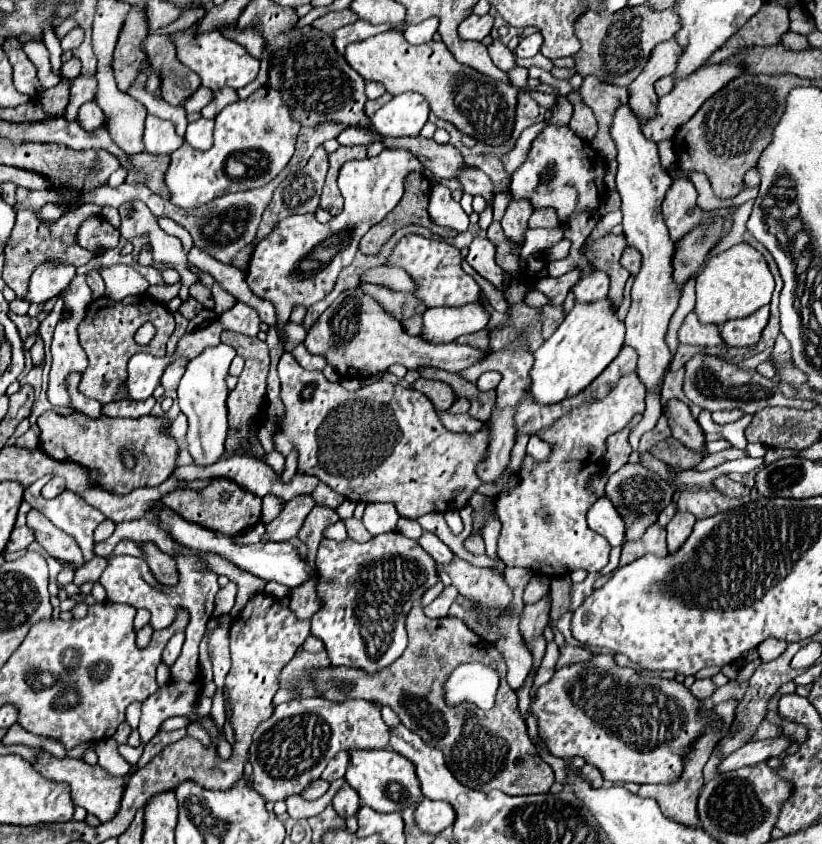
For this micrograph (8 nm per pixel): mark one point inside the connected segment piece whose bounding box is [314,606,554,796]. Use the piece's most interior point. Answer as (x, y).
(490, 750)

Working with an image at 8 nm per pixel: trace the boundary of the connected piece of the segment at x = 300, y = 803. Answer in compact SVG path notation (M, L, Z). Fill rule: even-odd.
M344 778L334 781L334 784L330 784L330 790L328 790L322 798L318 798L318 800L314 800L314 802L304 800L302 796L290 796L290 798L286 800L290 818L294 818L294 820L302 820L302 818L312 818L312 816L320 814L320 812L332 802L332 798L334 798L334 790L338 790L338 786L342 786L344 782Z

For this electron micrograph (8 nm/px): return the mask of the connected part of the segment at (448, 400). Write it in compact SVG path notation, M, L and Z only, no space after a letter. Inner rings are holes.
M418 378L414 384L412 384L414 390L418 392L424 392L428 396L428 400L434 404L436 412L442 412L442 410L448 410L452 406L452 402L456 400L454 398L454 392L450 390L450 386L446 386L444 382L436 382L436 380L424 380L424 378Z

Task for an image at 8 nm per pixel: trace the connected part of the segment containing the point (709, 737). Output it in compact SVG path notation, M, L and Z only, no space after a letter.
M728 700L728 702L724 702L724 704L720 704L720 706L714 708L714 712L716 712L726 724L724 724L724 728L722 728L720 734L716 734L716 732L710 730L710 732L706 732L706 734L694 744L694 750L692 750L690 754L686 754L686 770L682 772L682 778L680 778L678 782L674 782L674 784L670 784L670 786L650 786L650 784L644 784L644 786L640 786L638 796L640 796L640 798L652 798L652 800L656 800L658 806L660 806L660 810L662 810L662 814L666 814L668 818L674 818L676 822L682 822L682 824L686 824L686 826L696 826L696 824L698 824L696 802L698 802L698 796L700 796L700 790L702 790L702 784L704 784L704 780L702 780L702 768L704 768L706 760L710 758L714 746L716 746L716 744L720 742L720 738L724 736L728 724L732 722L734 710L736 710L736 702L734 702L734 700Z

